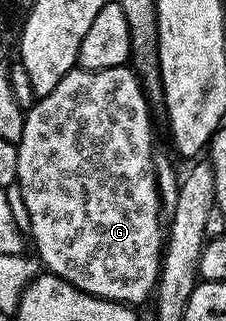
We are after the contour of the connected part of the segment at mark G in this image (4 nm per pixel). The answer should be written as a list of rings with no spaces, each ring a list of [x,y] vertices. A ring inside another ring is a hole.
[[[132,66],[116,67],[115,69],[99,69],[98,71],[86,71],[74,69],[51,89],[51,93],[40,96],[33,106],[25,113],[23,125],[23,137],[16,143],[19,153],[19,169],[17,170],[16,187],[23,193],[23,205],[27,205],[27,217],[29,218],[28,234],[31,243],[37,246],[36,258],[42,264],[45,263],[52,274],[66,279],[71,285],[75,285],[80,291],[88,295],[97,295],[101,299],[111,299],[126,305],[138,305],[145,298],[154,294],[157,286],[157,277],[161,272],[161,256],[163,254],[163,208],[161,195],[157,192],[157,174],[153,168],[153,121],[149,117],[151,104],[145,98],[145,90],[141,88],[141,81]]]

